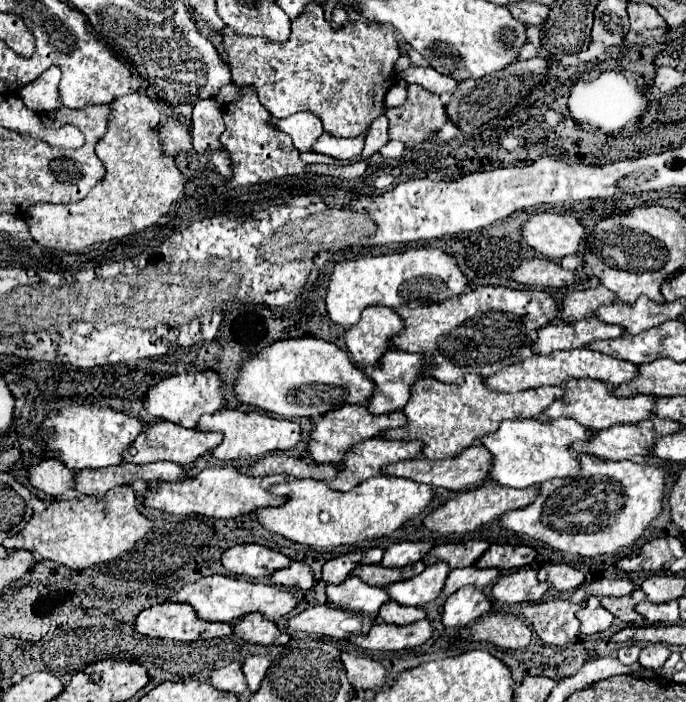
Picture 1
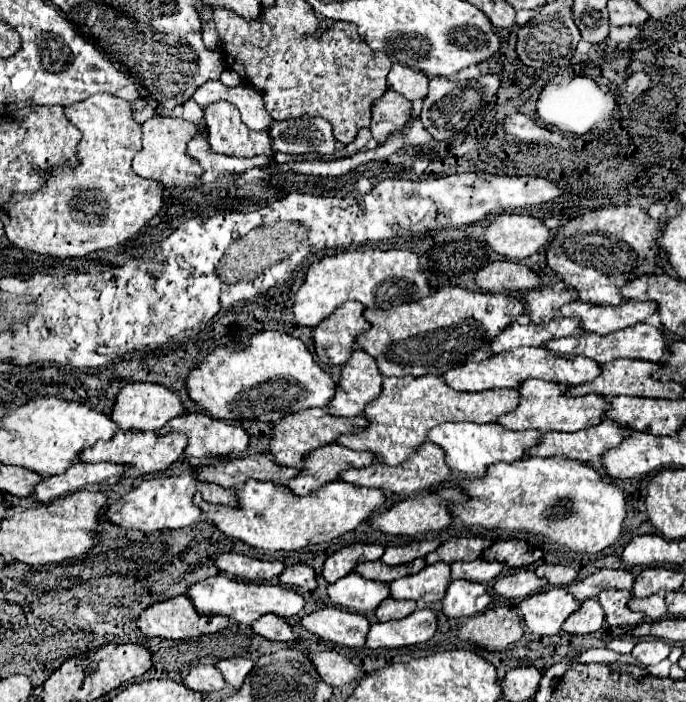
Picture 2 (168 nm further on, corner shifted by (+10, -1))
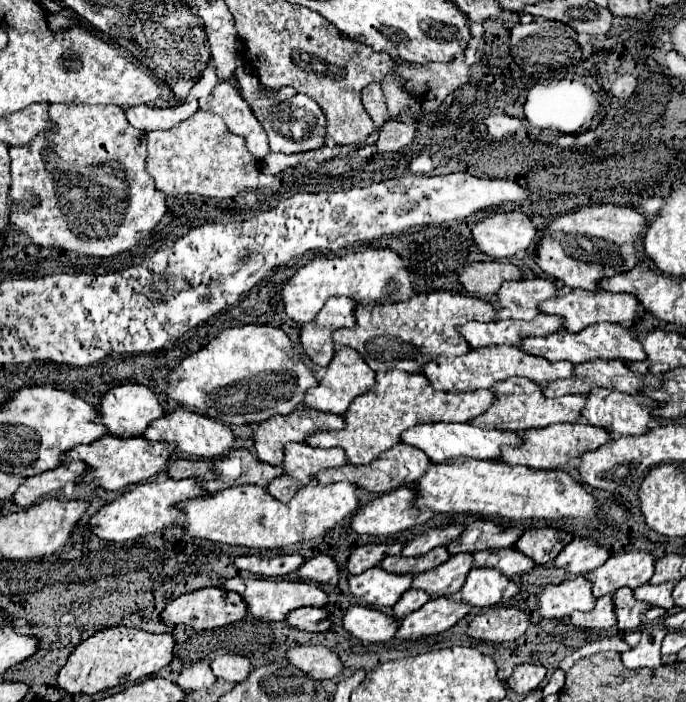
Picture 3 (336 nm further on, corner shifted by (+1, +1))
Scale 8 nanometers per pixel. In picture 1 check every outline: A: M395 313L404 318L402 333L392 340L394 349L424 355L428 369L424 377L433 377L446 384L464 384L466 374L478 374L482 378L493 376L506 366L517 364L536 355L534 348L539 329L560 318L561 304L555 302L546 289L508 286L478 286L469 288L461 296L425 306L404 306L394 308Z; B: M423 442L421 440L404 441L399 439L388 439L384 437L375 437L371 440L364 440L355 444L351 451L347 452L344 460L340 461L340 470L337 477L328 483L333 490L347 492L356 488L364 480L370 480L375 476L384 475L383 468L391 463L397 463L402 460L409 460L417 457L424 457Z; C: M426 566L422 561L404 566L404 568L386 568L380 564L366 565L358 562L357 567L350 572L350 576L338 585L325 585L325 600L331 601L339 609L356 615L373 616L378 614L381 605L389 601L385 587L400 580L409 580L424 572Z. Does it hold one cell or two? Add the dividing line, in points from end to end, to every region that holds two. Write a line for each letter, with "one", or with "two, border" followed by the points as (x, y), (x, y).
A: one
B: one
C: two, border (350, 575), (356, 575), (371, 585), (384, 588)

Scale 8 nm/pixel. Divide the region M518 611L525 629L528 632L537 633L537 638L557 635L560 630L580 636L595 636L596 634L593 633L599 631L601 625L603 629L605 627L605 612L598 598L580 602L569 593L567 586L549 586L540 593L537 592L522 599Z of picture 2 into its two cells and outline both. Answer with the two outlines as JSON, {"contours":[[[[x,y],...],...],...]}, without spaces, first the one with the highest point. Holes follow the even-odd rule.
{"contours":[[[[549,586],[522,599],[518,611],[525,629],[537,633],[539,638],[557,635],[562,630],[563,622],[578,611],[581,604],[569,593],[567,586]]],[[[598,598],[586,599],[582,602],[581,607],[575,613],[567,617],[563,622],[562,630],[569,634],[580,636],[595,636],[595,631],[605,627],[605,612],[602,609]]]]}

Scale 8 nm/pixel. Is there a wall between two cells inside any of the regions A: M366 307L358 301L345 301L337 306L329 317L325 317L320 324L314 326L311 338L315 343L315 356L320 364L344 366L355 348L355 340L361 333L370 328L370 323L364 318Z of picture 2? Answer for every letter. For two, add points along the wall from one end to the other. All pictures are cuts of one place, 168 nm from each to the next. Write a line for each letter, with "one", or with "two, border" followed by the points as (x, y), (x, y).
A: one

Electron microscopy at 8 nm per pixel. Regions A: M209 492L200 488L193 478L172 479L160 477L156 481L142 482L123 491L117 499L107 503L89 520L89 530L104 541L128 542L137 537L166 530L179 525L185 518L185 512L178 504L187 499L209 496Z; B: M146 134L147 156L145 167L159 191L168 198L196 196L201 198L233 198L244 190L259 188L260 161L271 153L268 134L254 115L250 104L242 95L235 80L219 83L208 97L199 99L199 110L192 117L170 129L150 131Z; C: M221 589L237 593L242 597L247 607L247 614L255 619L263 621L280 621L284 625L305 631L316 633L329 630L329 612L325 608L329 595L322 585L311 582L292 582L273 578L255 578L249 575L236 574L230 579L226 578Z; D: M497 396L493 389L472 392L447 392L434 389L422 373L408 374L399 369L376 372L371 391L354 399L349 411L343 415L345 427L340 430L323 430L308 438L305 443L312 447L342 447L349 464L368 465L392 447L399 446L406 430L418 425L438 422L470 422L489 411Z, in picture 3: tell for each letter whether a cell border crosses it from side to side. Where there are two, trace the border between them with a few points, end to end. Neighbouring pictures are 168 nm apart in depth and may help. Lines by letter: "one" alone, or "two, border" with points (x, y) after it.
A: one
B: two, border (199, 110), (214, 112), (228, 129), (238, 134), (244, 140), (248, 152), (259, 161)
C: two, border (324, 607), (306, 605), (294, 608), (283, 621)
D: one

